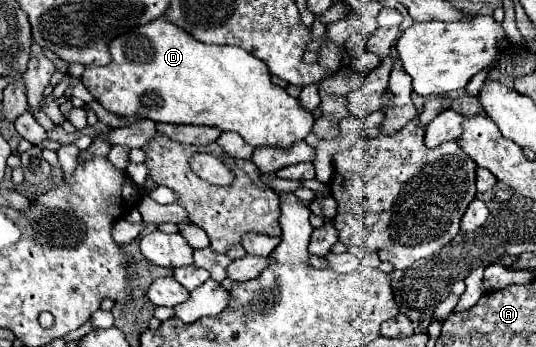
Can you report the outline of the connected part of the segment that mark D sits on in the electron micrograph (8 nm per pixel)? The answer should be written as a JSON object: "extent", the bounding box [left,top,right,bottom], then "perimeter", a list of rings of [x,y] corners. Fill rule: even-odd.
{"extent":[81,18,313,148],"perimeter":[[[157,18],[135,32],[127,32],[109,44],[113,62],[107,66],[87,66],[81,76],[85,88],[113,114],[131,118],[141,116],[153,122],[215,126],[223,132],[237,132],[253,148],[273,146],[289,148],[293,142],[305,140],[313,126],[313,114],[307,112],[297,98],[291,98],[281,86],[271,82],[271,74],[263,62],[237,46],[207,46],[175,24]]]}

